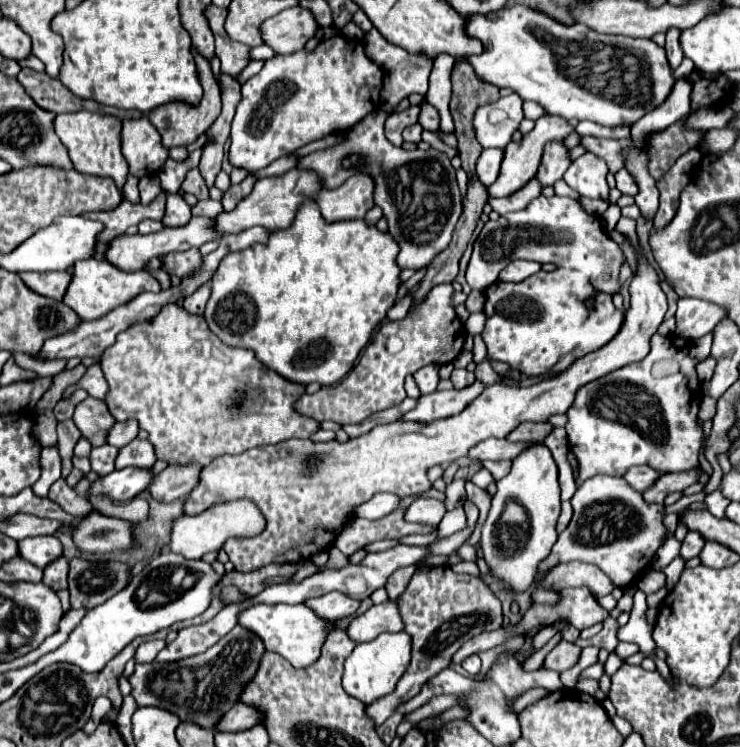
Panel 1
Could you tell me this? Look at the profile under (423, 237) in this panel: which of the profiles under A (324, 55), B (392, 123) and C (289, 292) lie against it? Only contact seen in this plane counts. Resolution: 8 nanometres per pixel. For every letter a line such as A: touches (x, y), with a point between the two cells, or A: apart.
A: touches (360, 120)
B: touches (386, 136)
C: touches (397, 249)

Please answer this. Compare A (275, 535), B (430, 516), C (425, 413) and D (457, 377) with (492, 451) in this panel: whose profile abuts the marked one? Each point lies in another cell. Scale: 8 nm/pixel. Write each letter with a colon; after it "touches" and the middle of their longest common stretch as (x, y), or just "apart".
A: touches (483, 441)
B: apart
C: apart
D: apart

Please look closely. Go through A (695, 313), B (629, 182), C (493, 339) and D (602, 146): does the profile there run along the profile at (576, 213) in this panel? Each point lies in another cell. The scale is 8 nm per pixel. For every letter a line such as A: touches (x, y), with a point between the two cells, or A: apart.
A: apart
B: apart
C: touches (587, 276)
D: apart

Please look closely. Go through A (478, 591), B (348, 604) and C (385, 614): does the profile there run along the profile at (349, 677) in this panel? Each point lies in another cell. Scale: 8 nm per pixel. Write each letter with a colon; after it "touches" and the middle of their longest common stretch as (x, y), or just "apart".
A: touches (403, 673)
B: apart
C: touches (379, 635)

